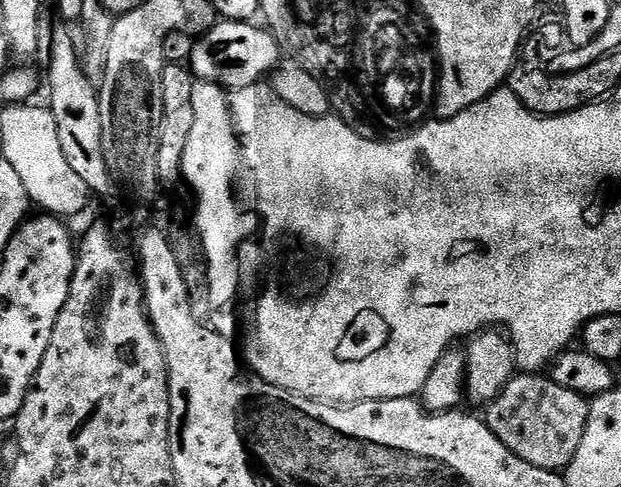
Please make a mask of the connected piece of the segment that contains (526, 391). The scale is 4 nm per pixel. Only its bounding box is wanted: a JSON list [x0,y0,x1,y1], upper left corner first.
[483,374,590,470]

